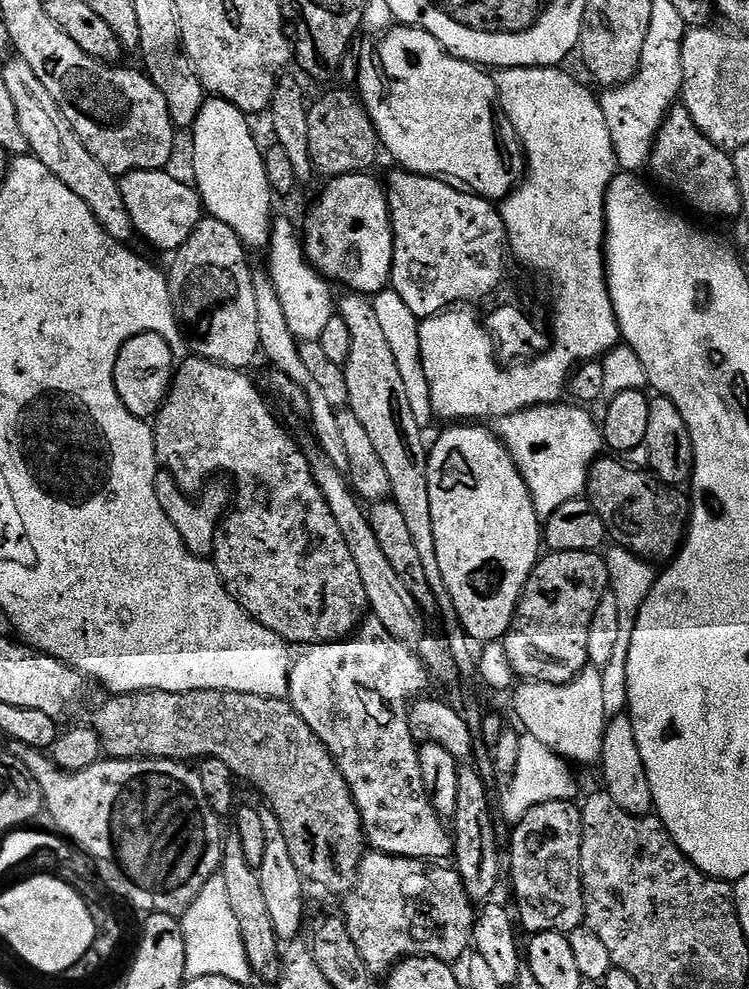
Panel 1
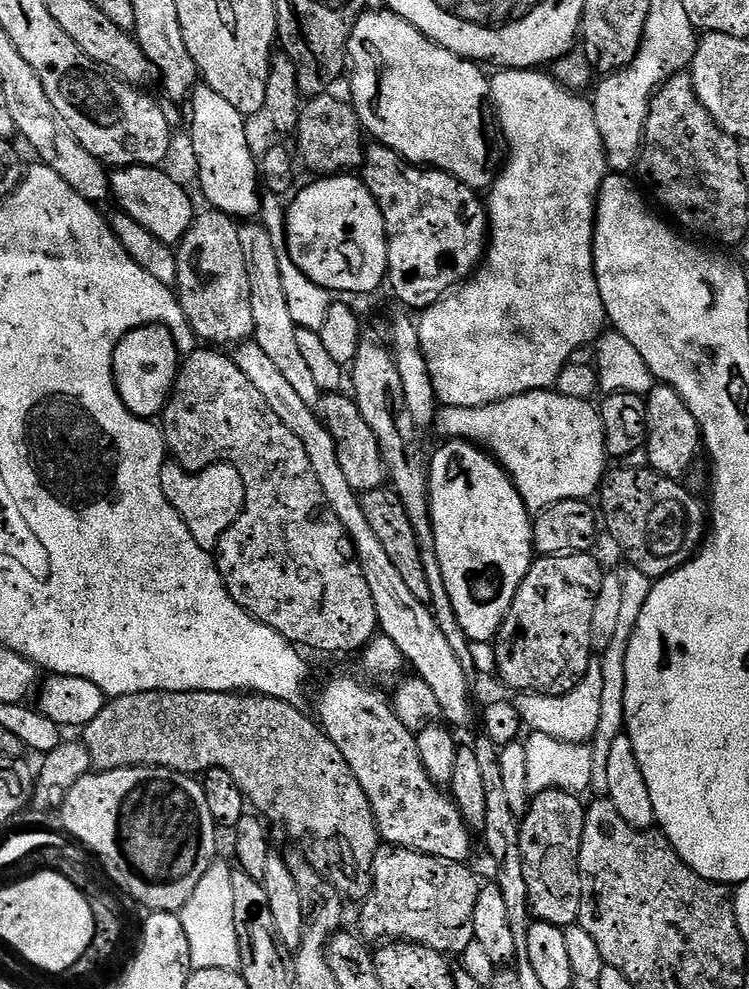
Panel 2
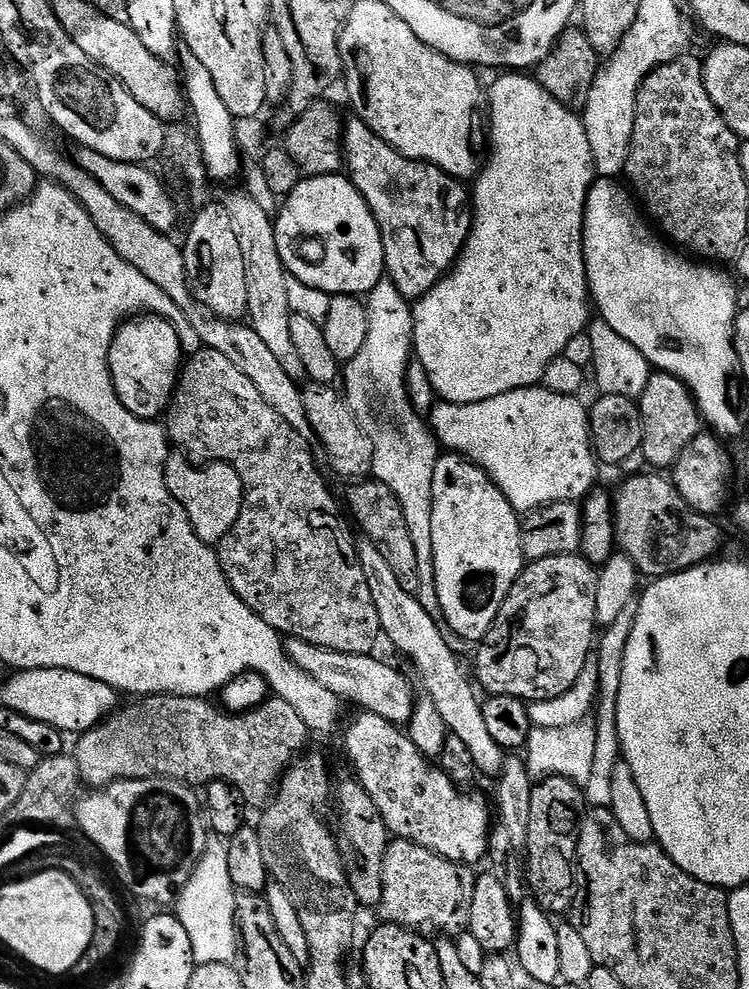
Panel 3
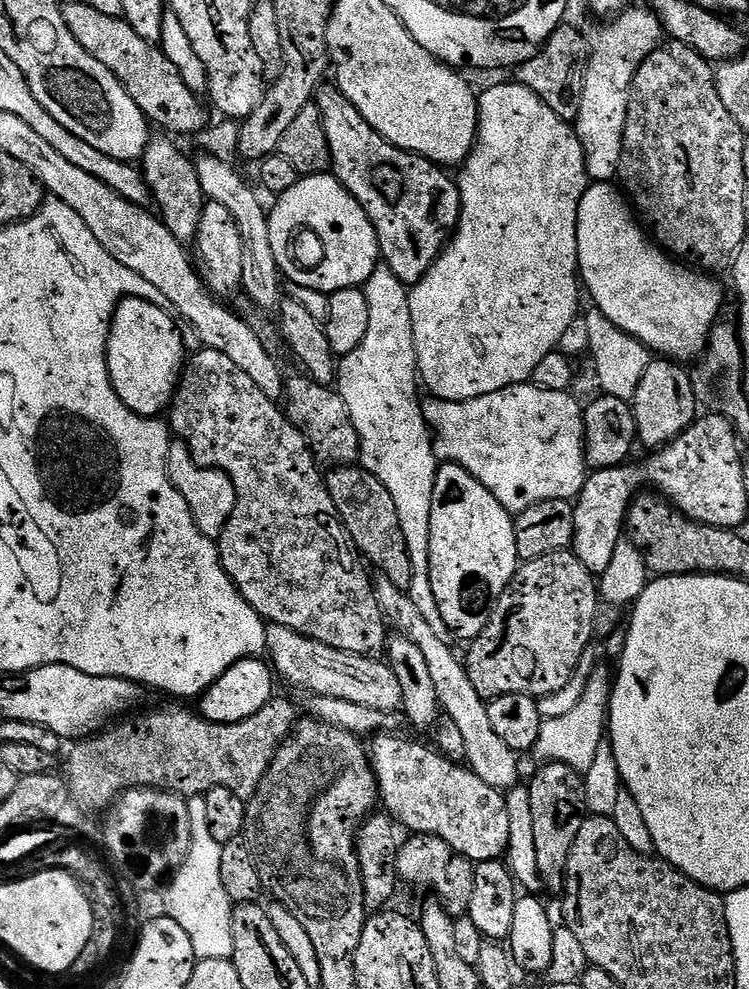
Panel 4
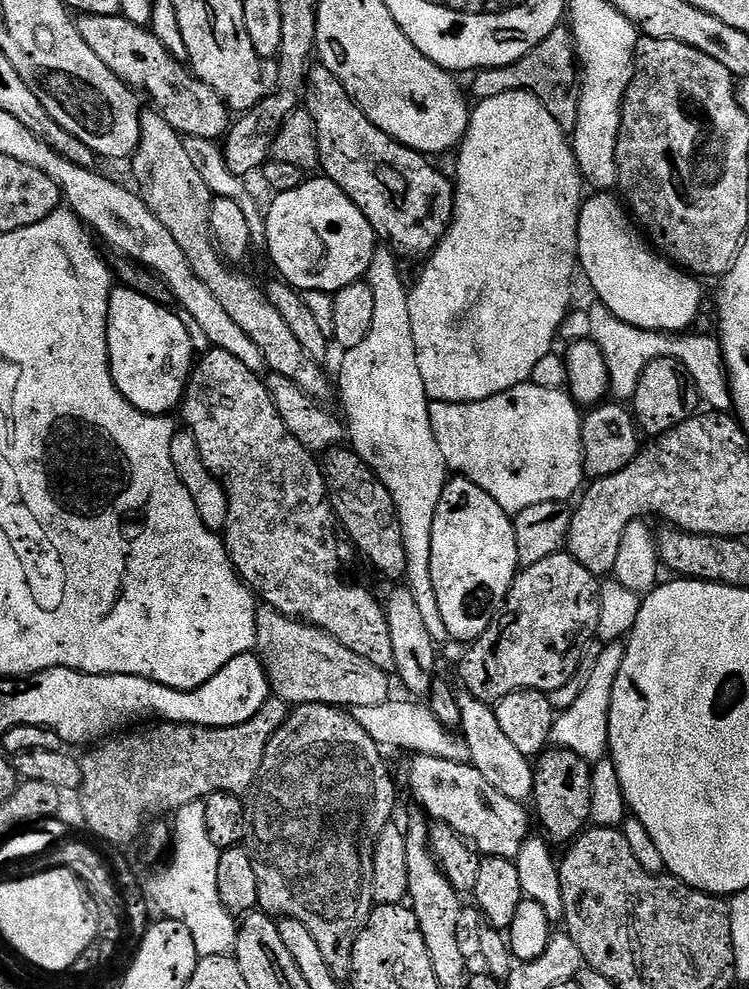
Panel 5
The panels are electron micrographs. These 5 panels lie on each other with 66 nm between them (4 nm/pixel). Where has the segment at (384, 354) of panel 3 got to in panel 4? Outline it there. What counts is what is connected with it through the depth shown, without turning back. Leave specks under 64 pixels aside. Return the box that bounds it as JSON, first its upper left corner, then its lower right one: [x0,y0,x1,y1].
[335,262,448,634]

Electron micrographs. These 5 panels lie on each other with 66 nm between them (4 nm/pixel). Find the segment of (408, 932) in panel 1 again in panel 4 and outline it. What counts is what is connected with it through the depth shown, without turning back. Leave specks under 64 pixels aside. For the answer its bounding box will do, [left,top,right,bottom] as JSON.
[396,835,474,918]

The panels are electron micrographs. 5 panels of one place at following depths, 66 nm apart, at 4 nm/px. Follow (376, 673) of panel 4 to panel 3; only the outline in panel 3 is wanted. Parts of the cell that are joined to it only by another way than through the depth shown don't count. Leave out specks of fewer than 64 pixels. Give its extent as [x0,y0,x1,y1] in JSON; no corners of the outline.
[286,639,417,726]

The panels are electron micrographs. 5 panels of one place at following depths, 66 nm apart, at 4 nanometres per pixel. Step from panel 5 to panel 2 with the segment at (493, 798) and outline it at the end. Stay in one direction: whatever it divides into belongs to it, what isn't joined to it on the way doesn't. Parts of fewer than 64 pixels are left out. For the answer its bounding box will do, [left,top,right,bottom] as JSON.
[315,676,472,862]

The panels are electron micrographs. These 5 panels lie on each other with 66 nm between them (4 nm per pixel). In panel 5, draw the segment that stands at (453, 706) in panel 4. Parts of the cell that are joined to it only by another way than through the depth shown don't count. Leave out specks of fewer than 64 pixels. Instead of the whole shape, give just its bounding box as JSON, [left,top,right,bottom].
[460,694,534,802]

